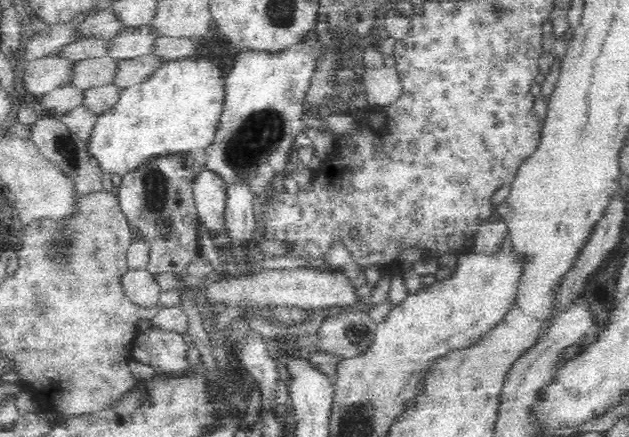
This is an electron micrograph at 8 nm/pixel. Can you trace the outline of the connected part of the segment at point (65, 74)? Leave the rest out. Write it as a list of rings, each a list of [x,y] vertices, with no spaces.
[[[47,56],[19,65],[23,70],[23,83],[29,95],[42,96],[70,81],[74,61],[61,56]]]

